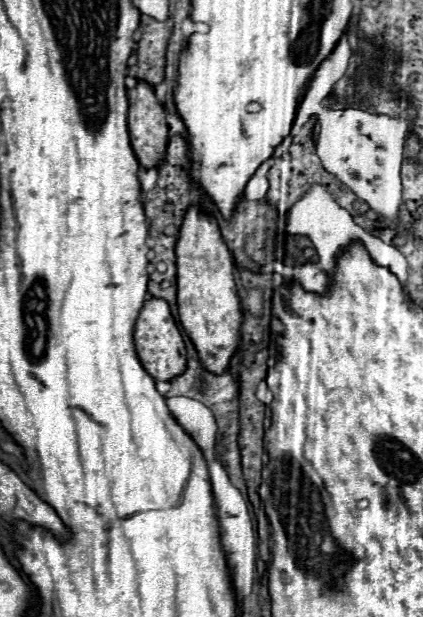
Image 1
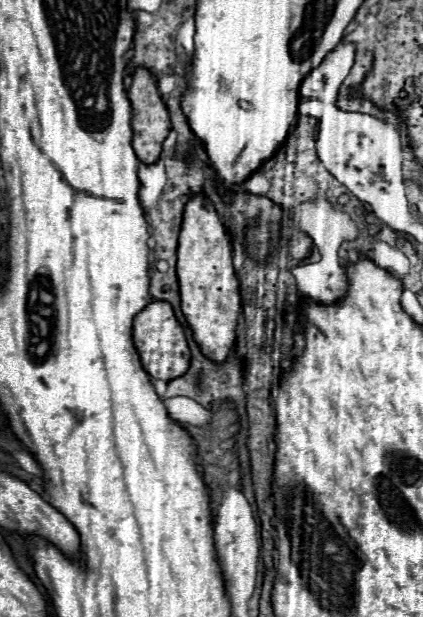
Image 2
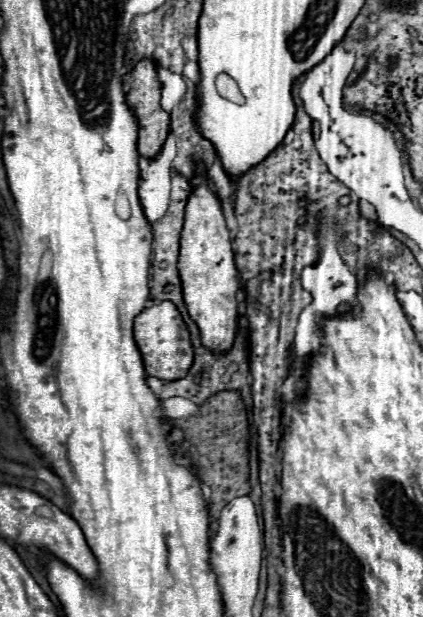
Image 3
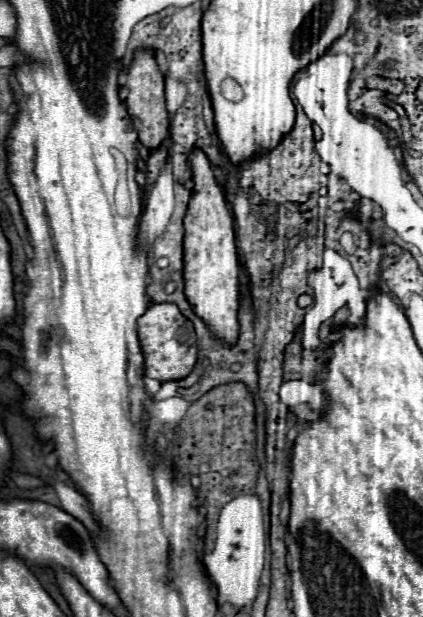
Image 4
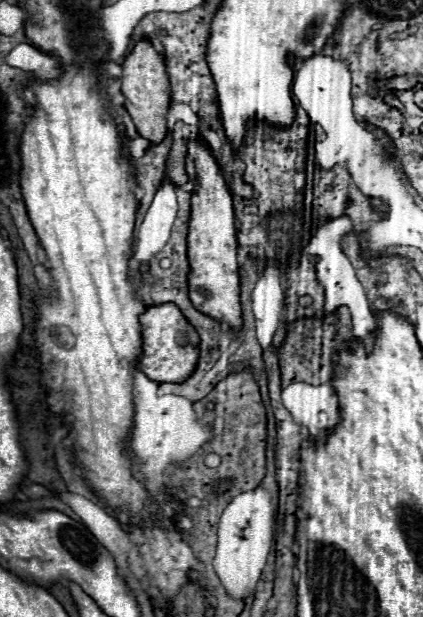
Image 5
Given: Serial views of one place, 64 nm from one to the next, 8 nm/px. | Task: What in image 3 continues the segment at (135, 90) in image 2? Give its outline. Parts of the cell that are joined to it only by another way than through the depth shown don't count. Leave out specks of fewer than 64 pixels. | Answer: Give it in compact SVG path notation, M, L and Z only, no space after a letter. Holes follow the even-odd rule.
M140 60L134 70L130 72L130 92L126 94L128 106L134 110L138 122L138 152L140 156L154 158L160 150L164 140L170 134L170 114L160 106L160 80L152 60Z

